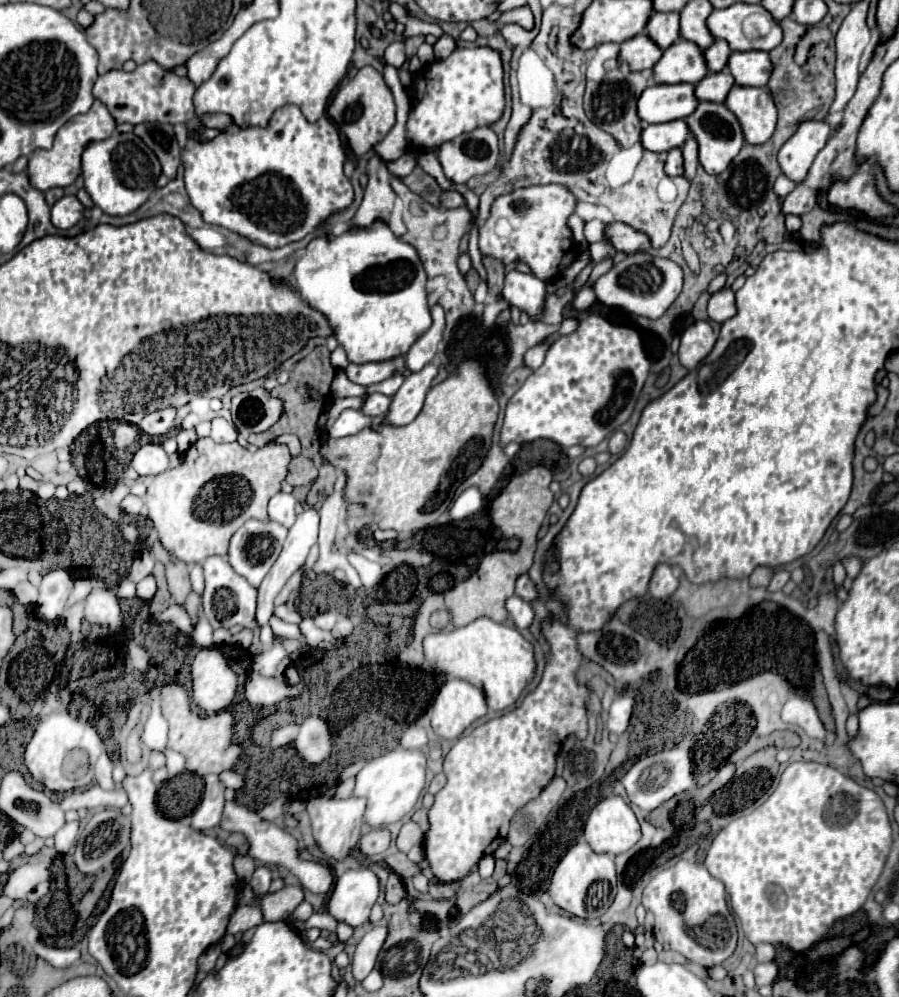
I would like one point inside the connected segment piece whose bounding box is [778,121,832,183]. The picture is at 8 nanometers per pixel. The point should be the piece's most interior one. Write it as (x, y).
(796, 157)

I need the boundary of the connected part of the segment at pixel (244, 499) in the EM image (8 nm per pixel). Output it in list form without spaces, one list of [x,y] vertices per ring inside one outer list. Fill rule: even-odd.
[[[198,439],[184,455],[182,463],[166,473],[154,477],[146,491],[148,519],[152,521],[162,547],[176,559],[184,563],[200,563],[210,555],[224,557],[228,551],[230,535],[250,517],[268,519],[266,503],[272,495],[280,491],[280,483],[288,473],[290,451],[284,445],[268,443],[256,453],[240,447],[238,443],[214,443],[212,439]]]

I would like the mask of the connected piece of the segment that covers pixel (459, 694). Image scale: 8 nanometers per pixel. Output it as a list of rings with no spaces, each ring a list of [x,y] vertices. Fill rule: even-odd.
[[[448,679],[432,701],[430,725],[438,737],[456,739],[486,711],[488,707],[478,687],[462,679]]]

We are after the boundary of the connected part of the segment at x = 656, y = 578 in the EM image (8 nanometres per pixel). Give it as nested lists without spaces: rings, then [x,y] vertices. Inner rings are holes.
[[[658,565],[650,579],[650,595],[658,601],[668,599],[678,589],[678,577],[670,565]]]

